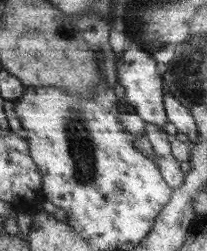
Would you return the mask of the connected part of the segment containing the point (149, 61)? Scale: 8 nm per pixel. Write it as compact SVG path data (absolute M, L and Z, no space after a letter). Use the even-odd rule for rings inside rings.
M129 43L117 64L119 82L126 90L123 100L136 109L136 113L143 118L145 123L162 127L163 124L170 122L164 104L164 78L161 75L163 69L159 66L155 53L149 50L139 50L135 46L137 44Z

